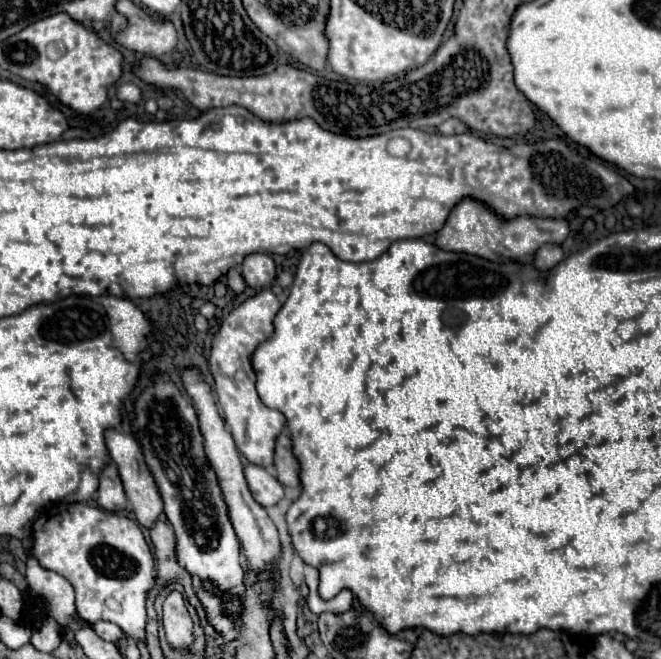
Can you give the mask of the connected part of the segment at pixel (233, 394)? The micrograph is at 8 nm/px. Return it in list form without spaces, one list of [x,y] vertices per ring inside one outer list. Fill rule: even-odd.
[[[264,289],[254,297],[248,297],[222,321],[220,331],[214,337],[212,353],[208,359],[208,367],[218,391],[218,403],[222,411],[226,411],[224,421],[232,431],[238,451],[242,451],[242,455],[250,463],[264,467],[274,465],[274,443],[280,431],[286,427],[286,417],[280,411],[270,409],[260,401],[256,393],[256,373],[252,367],[252,355],[260,343],[272,337],[274,317],[280,311],[280,307],[282,303],[270,289]]]

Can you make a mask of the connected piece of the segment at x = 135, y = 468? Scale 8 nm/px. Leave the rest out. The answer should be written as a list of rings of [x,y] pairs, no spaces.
[[[120,429],[106,431],[106,447],[108,447],[108,453],[110,453],[112,461],[118,465],[118,471],[120,471],[120,477],[122,477],[122,483],[124,483],[124,489],[126,489],[126,495],[128,495],[132,507],[134,507],[134,513],[136,513],[138,523],[144,525],[146,529],[152,529],[152,525],[156,523],[158,515],[164,511],[164,501],[162,501],[162,495],[158,491],[156,479],[154,479],[150,467],[144,461],[142,447],[138,445],[138,441],[132,435],[122,433]]]

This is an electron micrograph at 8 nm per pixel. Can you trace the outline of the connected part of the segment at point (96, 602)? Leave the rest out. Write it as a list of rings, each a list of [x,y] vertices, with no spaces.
[[[56,503],[34,521],[32,539],[32,553],[40,565],[56,571],[74,587],[82,621],[112,621],[136,643],[146,643],[146,597],[156,577],[152,551],[134,521],[88,503]]]

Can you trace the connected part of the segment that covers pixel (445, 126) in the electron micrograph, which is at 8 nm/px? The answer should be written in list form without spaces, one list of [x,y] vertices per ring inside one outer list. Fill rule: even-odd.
[[[448,119],[436,127],[436,133],[442,133],[442,135],[454,135],[454,133],[464,133],[464,131],[468,131],[468,129],[458,119]]]

